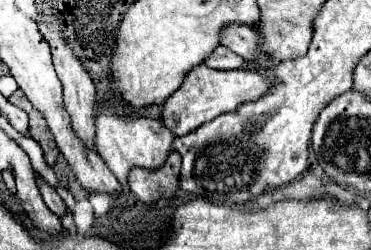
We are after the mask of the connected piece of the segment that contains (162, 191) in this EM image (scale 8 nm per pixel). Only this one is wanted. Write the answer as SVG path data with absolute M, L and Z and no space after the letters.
M176 151L168 155L168 161L158 171L146 171L146 169L132 169L128 183L132 193L142 203L156 203L162 199L176 197L178 191L178 177L180 177L180 165L182 159Z

